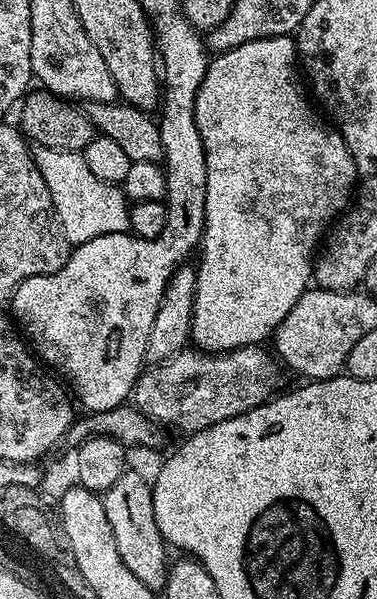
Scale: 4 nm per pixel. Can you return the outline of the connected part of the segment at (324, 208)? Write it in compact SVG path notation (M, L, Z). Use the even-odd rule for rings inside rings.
M280 34L274 38L251 40L247 44L239 44L239 48L220 51L210 61L207 72L203 76L203 84L195 96L195 124L199 128L199 136L203 140L203 148L207 156L207 200L205 201L205 235L199 243L201 263L196 263L195 266L197 283L191 320L191 342L196 349L203 350L207 354L224 354L226 350L255 346L272 339L283 316L287 316L287 312L295 308L299 296L303 296L306 290L310 289L315 255L327 231L334 225L335 219L350 205L351 195L355 190L357 169L351 152L339 131L318 113L307 94L305 99L304 92L296 86L297 74L299 78L297 44L292 37Z

